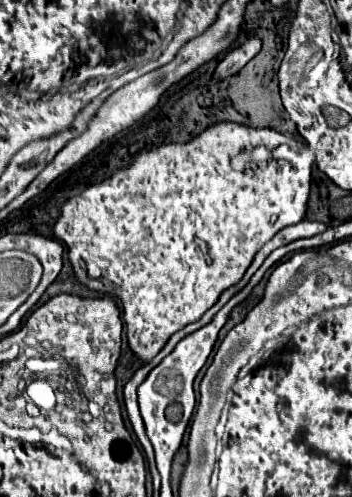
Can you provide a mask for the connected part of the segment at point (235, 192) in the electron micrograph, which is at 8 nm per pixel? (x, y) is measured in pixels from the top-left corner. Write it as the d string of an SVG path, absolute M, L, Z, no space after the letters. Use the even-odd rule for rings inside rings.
M218 123L190 143L170 143L142 153L130 167L118 169L114 177L66 201L54 225L54 235L68 245L70 263L82 285L122 301L130 349L142 363L148 363L172 333L198 321L224 289L242 279L256 251L266 241L280 229L302 221L310 193L312 163L312 149L278 131ZM252 161L262 163L240 171Z

